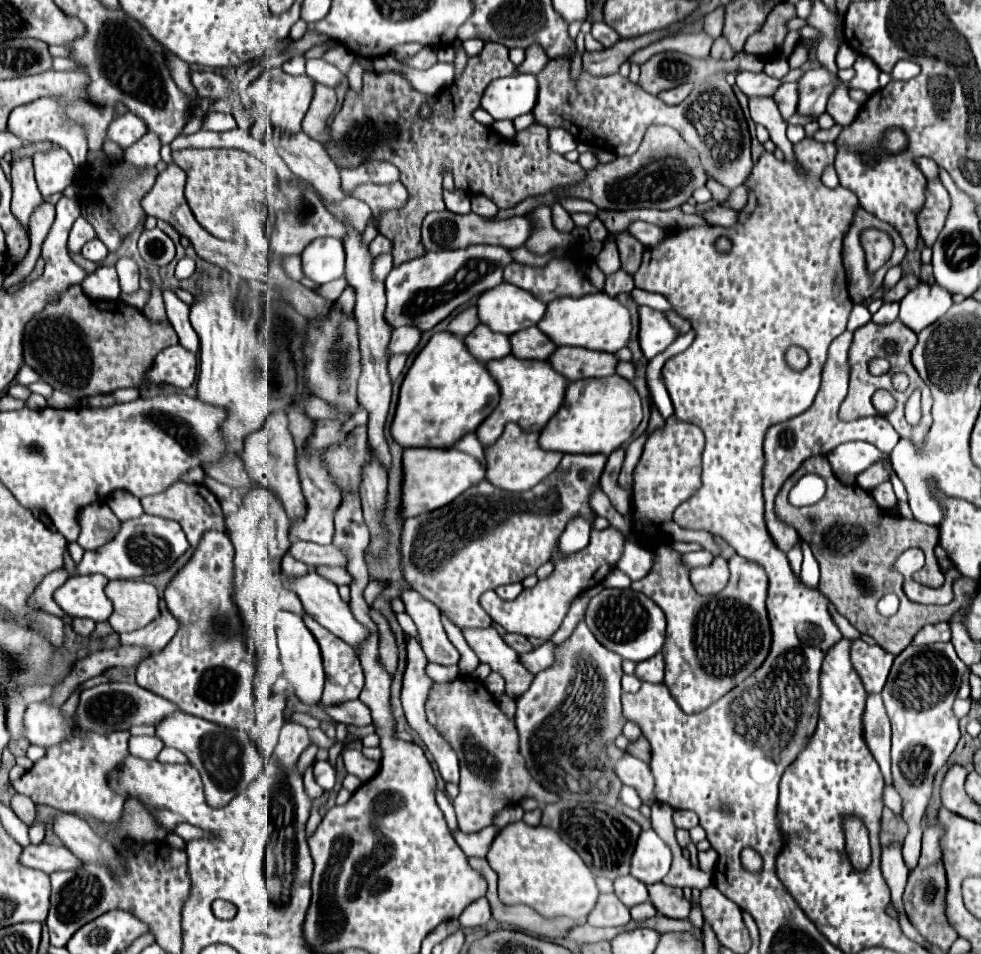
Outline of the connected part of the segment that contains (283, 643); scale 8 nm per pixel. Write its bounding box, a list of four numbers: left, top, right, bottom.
[278,612,324,706]

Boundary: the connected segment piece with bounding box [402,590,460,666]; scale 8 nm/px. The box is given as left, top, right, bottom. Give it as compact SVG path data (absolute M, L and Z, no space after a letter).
M404 590L402 600L406 604L406 612L418 626L420 644L422 644L428 660L436 662L436 664L444 664L444 666L458 664L459 652L448 640L446 632L442 632L438 606L434 602L426 600L416 590Z

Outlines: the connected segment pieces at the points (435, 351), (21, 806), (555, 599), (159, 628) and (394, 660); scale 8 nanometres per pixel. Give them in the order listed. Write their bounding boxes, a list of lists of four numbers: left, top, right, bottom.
[[390,330,500,448],[12,794,36,824],[480,526,626,640],[118,612,178,654],[370,608,398,676]]

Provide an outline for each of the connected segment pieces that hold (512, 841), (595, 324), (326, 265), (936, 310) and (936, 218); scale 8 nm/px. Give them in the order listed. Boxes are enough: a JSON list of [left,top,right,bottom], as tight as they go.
[[486,822,606,920],[538,292,632,352],[302,238,344,284],[900,282,952,334],[916,178,950,248]]

